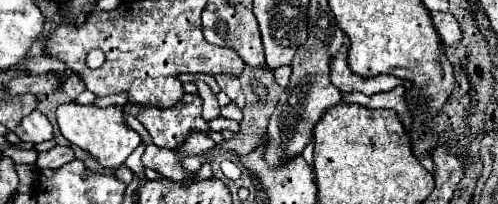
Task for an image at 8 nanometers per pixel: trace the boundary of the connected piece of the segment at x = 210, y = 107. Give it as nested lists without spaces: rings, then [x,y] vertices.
[[[196,82],[198,86],[198,94],[204,100],[204,108],[202,108],[202,118],[204,120],[212,120],[220,114],[220,106],[218,106],[218,98],[214,96],[214,92],[210,90],[210,86],[206,82]]]

